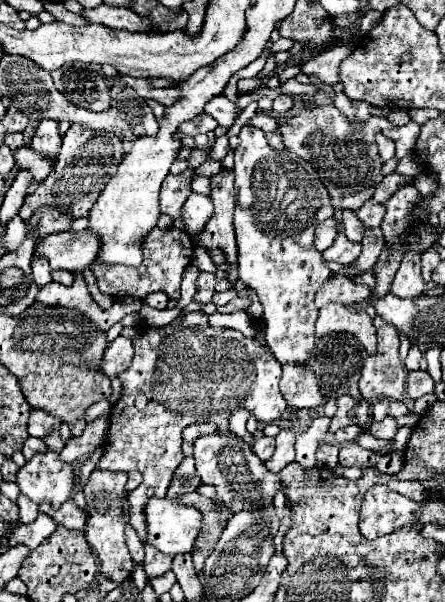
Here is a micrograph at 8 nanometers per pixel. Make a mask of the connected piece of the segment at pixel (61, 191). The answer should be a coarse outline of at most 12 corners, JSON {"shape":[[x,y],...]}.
{"shape":[[72,125],[50,175],[18,215],[86,217],[116,173],[122,143]]}

